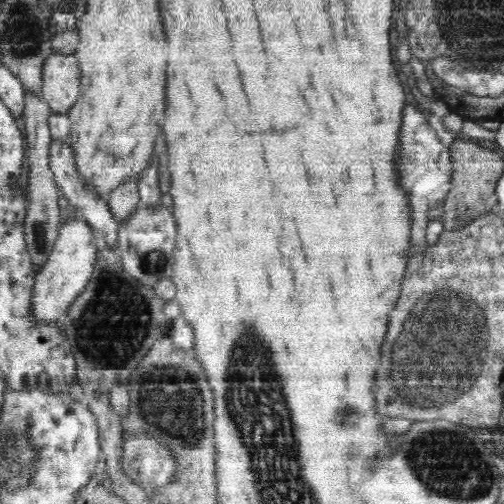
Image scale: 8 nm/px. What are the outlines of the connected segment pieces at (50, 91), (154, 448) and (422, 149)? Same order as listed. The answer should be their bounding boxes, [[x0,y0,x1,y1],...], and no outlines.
[[42,53,80,114],[122,432,177,491],[404,104,452,251]]

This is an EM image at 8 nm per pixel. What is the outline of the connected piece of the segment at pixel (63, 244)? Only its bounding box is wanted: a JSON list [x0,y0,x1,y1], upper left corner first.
[32,220,97,324]

